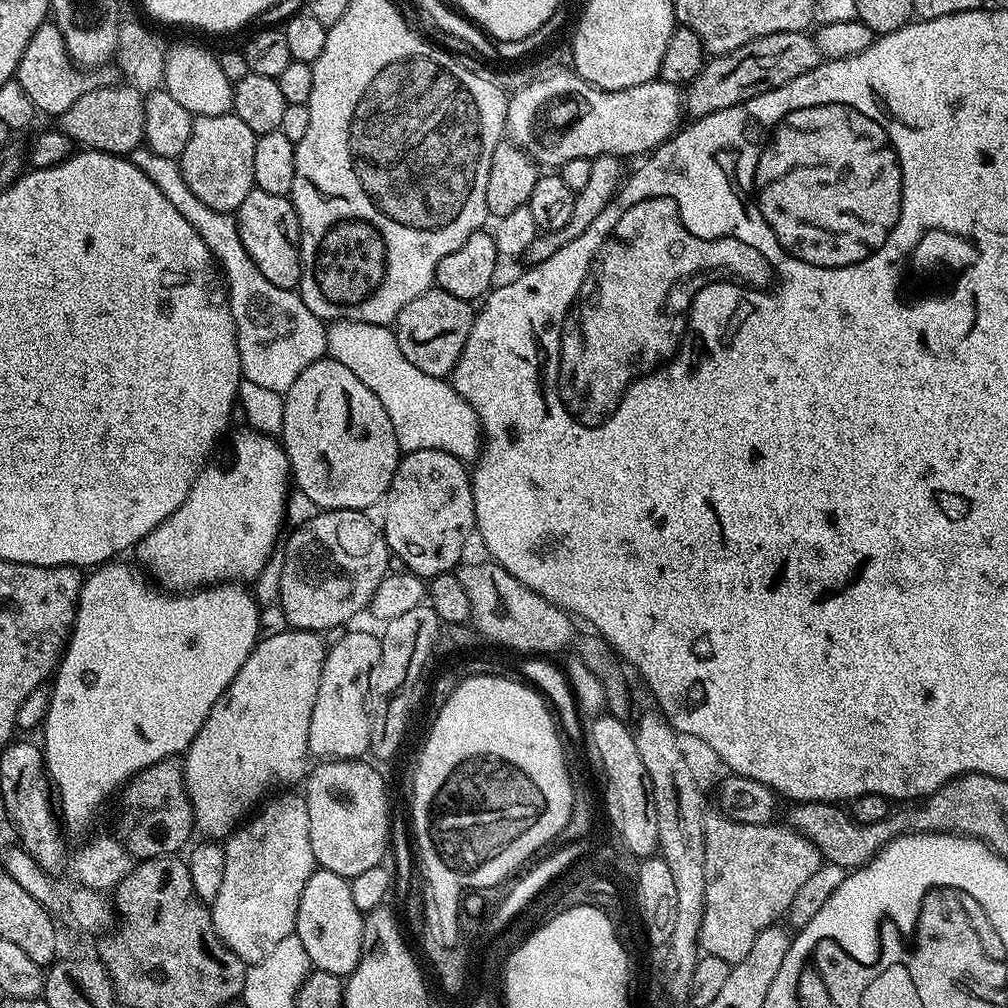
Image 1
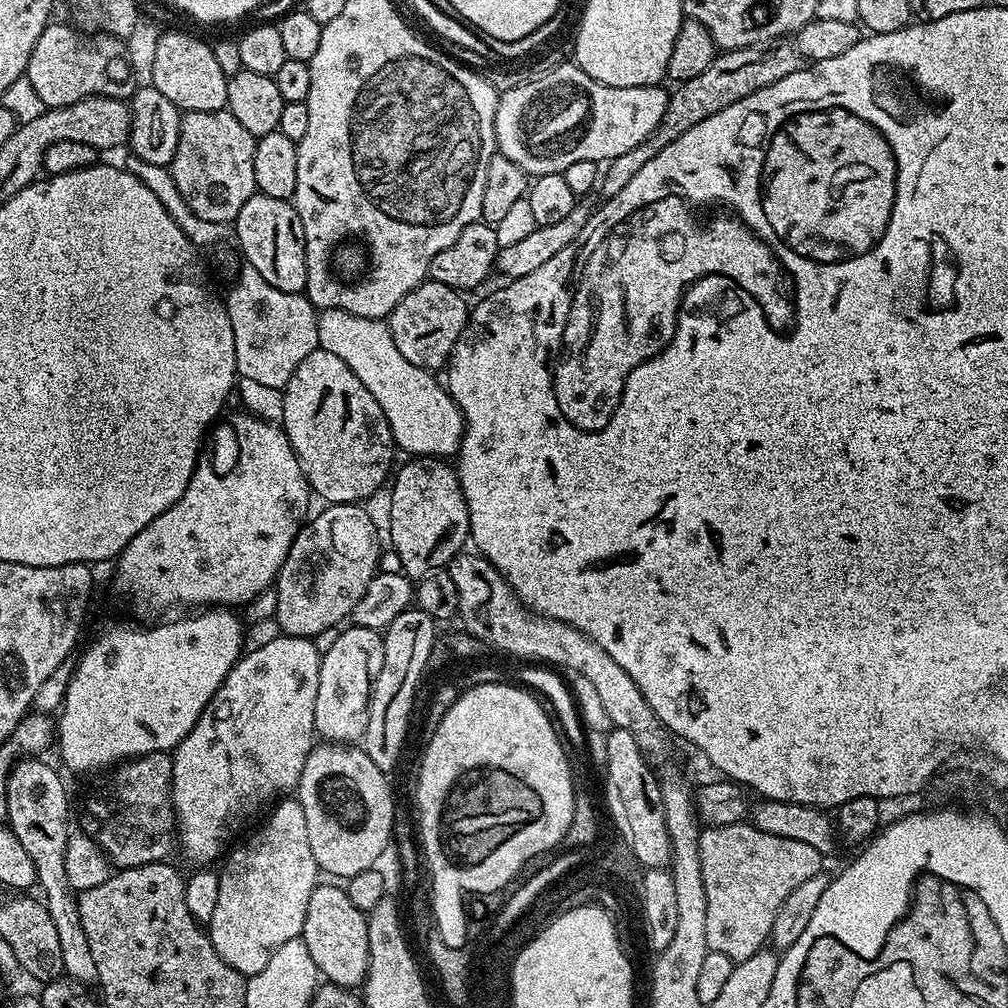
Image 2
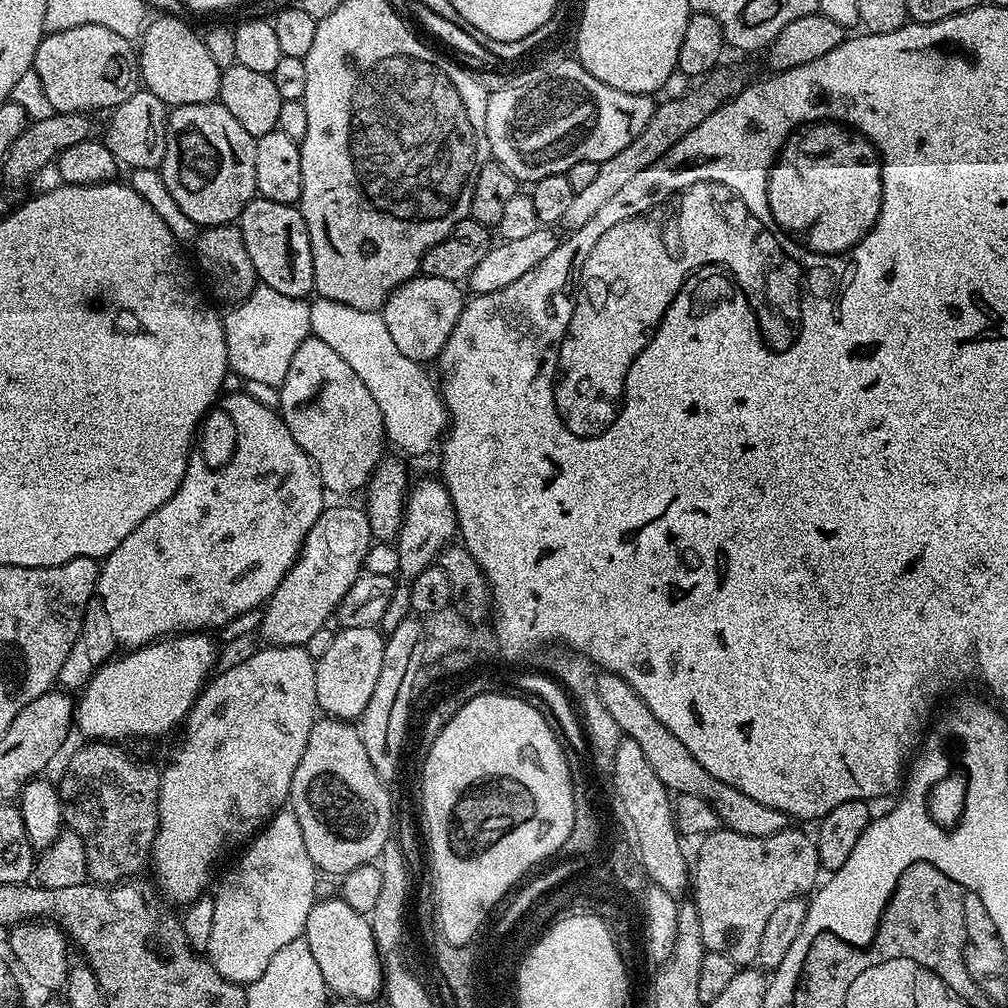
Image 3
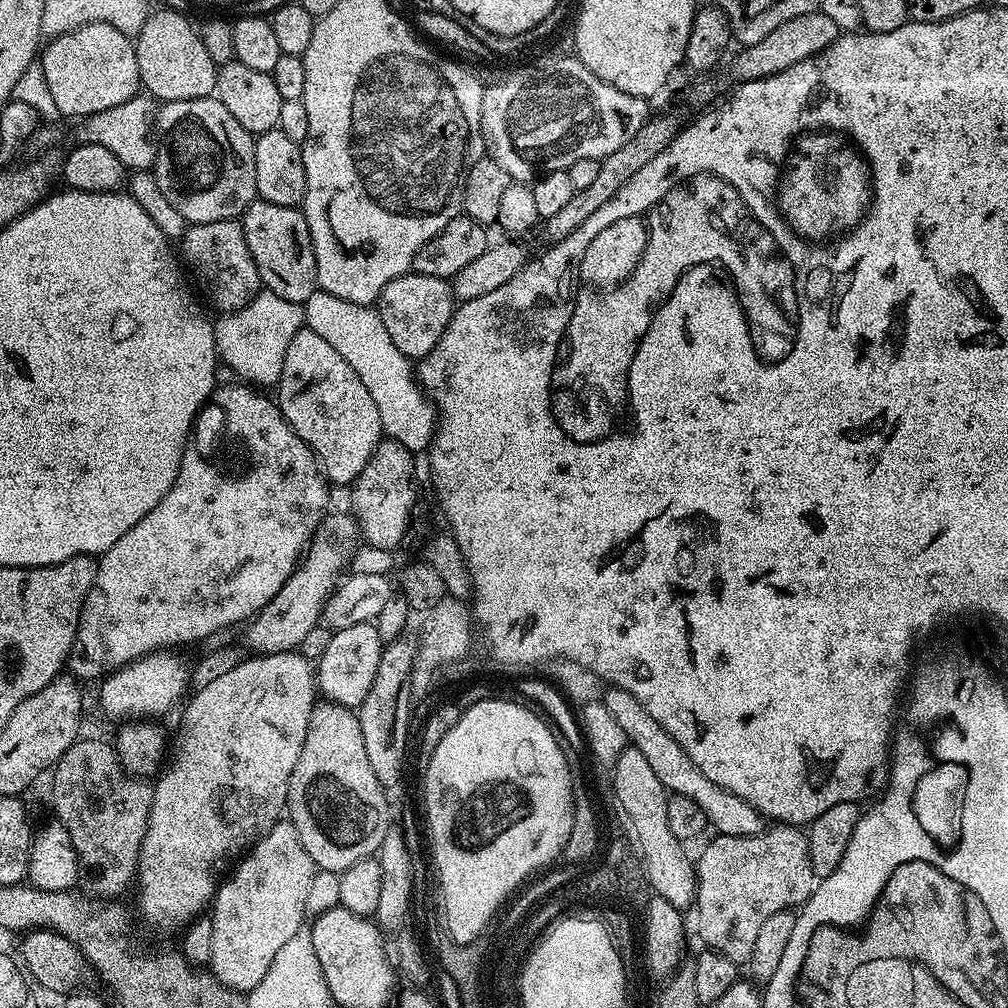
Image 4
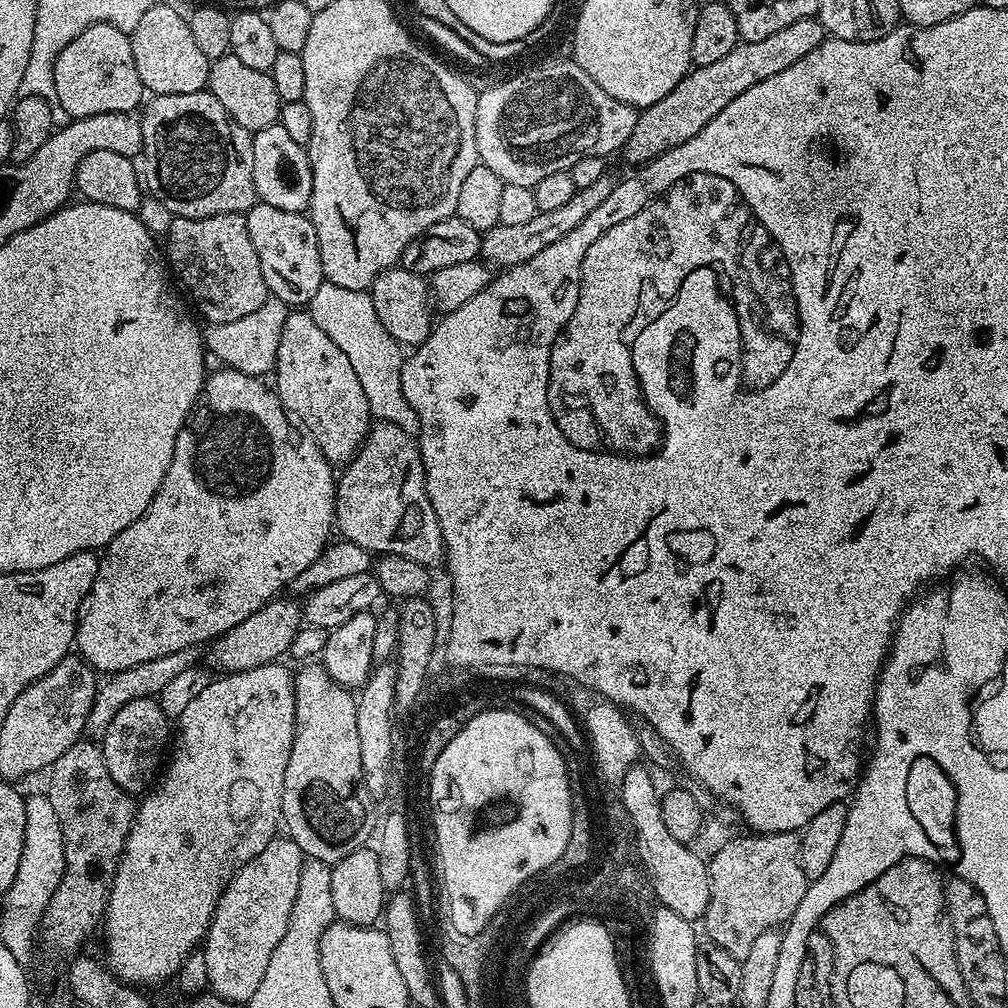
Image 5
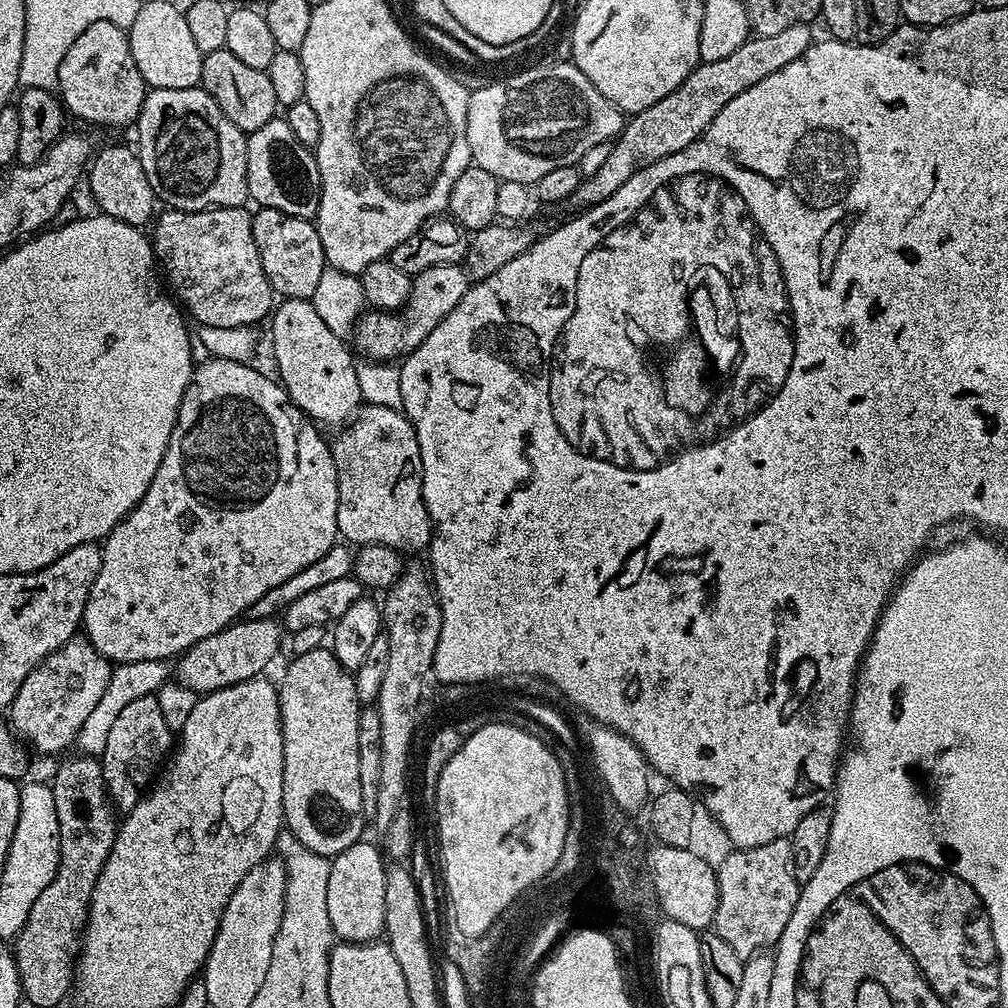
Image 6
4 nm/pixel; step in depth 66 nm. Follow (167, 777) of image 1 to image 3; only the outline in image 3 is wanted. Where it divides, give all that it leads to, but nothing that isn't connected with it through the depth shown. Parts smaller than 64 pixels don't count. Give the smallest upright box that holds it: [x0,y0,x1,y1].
[58,742,161,885]

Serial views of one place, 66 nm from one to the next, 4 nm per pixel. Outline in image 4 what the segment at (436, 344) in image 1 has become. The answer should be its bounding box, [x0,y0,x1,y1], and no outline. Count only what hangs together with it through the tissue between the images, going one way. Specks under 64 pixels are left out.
[378,271,454,362]

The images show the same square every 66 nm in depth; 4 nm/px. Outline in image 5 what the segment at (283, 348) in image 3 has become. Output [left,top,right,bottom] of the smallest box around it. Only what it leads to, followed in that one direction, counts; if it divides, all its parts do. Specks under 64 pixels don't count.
[202,298,289,377]

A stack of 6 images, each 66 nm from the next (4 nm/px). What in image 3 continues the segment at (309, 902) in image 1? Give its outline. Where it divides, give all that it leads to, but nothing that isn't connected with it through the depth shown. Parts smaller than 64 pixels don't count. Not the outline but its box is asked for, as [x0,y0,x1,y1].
[303,898,384,1002]

